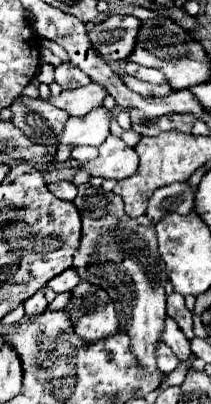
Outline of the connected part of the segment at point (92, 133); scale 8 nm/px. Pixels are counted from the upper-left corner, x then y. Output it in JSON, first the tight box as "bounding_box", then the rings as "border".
{"bounding_box":[60,106,112,146],"border":[[[100,106],[82,118],[70,118],[66,130],[60,136],[60,144],[76,146],[100,146],[110,134],[112,110]]]}

